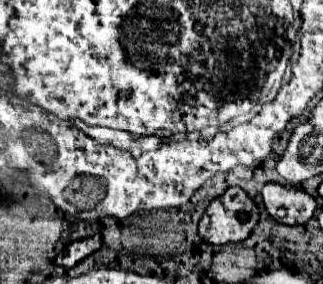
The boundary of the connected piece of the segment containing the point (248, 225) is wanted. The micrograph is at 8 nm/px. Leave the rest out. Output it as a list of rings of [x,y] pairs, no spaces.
[[[232,186],[224,196],[210,202],[198,224],[198,234],[214,246],[238,244],[252,234],[258,218],[260,214],[254,200],[242,188]]]

